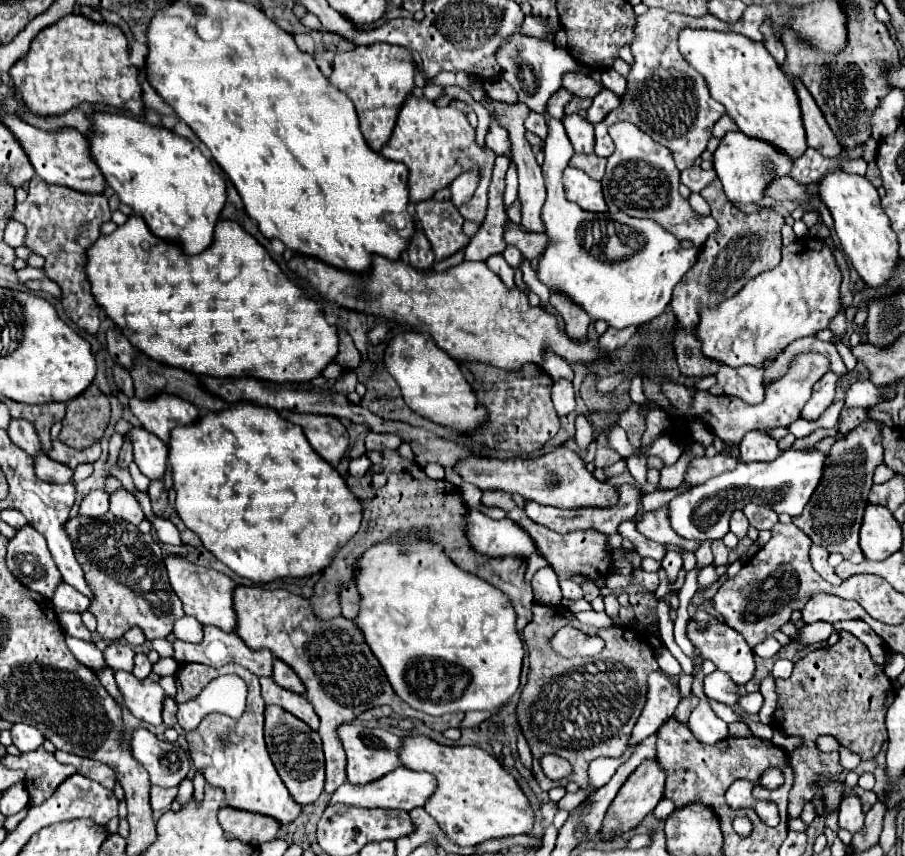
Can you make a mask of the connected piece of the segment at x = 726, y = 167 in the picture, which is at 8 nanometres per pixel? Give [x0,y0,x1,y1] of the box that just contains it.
[714,131,792,203]

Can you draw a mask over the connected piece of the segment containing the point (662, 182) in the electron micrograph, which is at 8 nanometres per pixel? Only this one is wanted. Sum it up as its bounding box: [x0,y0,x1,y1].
[602,123,718,247]

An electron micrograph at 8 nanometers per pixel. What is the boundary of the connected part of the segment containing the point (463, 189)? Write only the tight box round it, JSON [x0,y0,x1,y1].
[450,169,480,207]

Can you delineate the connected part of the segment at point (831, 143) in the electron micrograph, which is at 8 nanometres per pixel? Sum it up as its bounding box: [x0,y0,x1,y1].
[794,79,842,157]

